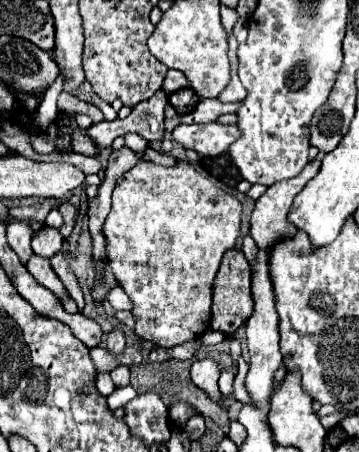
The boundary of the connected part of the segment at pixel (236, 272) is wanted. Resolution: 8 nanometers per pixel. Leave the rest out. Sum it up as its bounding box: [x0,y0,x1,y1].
[210,250,252,334]

